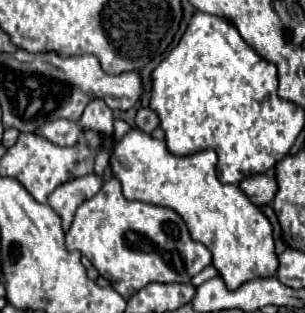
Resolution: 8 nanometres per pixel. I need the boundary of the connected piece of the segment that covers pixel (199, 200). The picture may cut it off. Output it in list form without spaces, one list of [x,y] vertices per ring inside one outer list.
[[[138,128],[126,132],[120,140],[116,140],[114,134],[104,138],[102,148],[110,148],[108,164],[114,178],[122,184],[124,198],[176,210],[186,222],[190,236],[212,252],[214,266],[220,276],[226,278],[226,286],[242,286],[242,282],[250,278],[276,274],[278,258],[274,252],[272,226],[236,184],[222,184],[216,178],[214,150],[176,156],[168,150],[164,140],[156,140]]]

